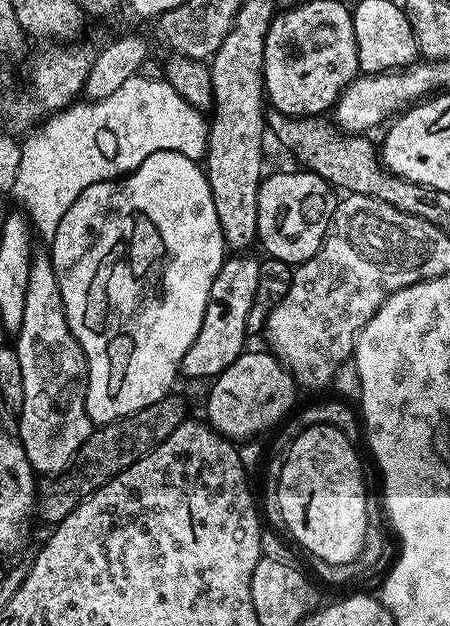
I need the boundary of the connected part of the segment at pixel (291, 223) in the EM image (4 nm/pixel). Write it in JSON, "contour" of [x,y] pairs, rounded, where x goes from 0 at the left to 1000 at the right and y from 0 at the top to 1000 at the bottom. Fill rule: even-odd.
{"contour":[[[687,272],[662,273],[671,275],[598,276],[573,312],[573,390],[598,414],[647,425],[673,422],[707,404],[753,323],[744,302],[720,284]]]}

